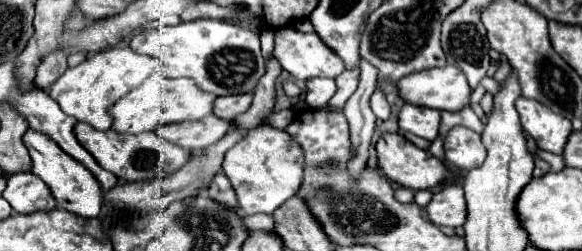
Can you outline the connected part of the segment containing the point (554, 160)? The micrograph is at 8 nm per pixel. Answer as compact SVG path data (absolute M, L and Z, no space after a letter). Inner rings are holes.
M539 149L537 151L537 156L549 163L552 171L559 171L566 167L561 155L556 155Z

